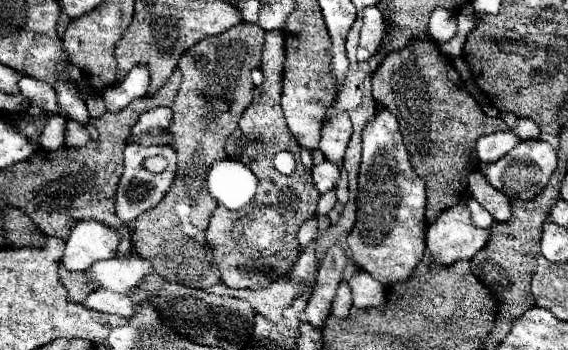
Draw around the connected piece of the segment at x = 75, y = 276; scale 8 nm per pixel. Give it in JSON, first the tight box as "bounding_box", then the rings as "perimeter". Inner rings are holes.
{"bounding_box":[59,264,91,302],"perimeter":[[[59,264],[59,280],[61,280],[61,284],[65,286],[65,290],[67,290],[67,298],[71,300],[71,302],[81,302],[89,292],[91,292],[91,288],[89,288],[89,284],[87,284],[87,280],[85,280],[85,273],[83,272],[69,272]]]}

